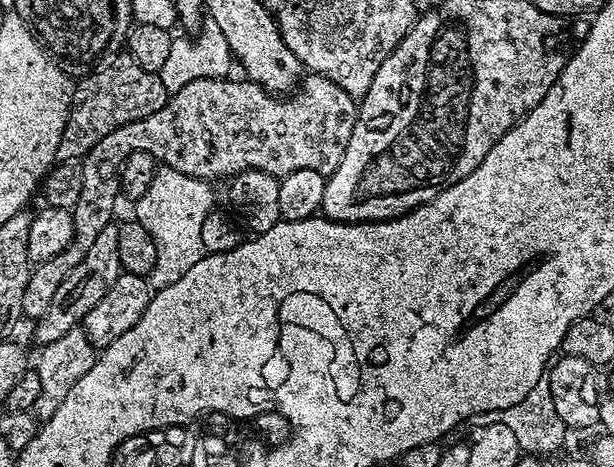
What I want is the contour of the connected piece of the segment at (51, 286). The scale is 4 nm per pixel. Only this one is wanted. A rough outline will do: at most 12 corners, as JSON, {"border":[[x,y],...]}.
{"border":[[325,76],[278,98],[203,77],[80,161],[73,241],[30,271],[22,317],[114,223],[127,158],[217,182],[343,162],[358,101]]}

